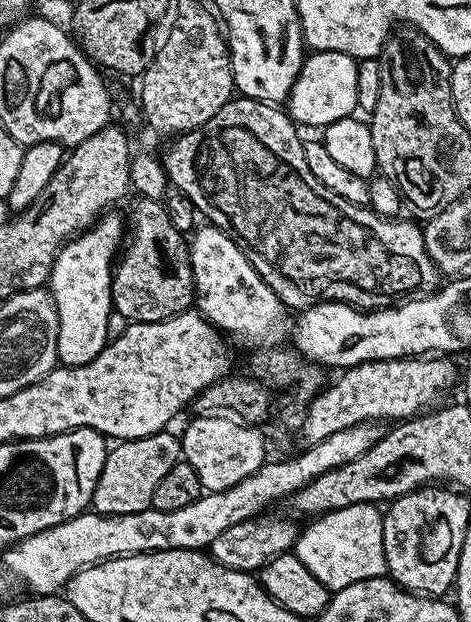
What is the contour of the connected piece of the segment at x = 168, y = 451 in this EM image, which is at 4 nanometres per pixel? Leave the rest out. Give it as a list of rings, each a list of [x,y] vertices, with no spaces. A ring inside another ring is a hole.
[[[170,431],[153,433],[140,439],[118,441],[107,452],[106,462],[100,471],[100,479],[96,483],[92,509],[104,515],[132,515],[152,506],[152,494],[155,493],[160,479],[172,471],[178,461],[183,460],[182,443]]]

